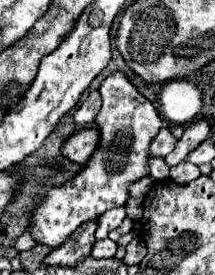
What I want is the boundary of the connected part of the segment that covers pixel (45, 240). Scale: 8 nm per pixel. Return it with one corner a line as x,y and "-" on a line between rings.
125,72
109,74
101,88
103,106
95,118
101,130
101,144
97,154
85,164
85,168
65,182
63,186
55,186
43,196
41,206
35,210
29,230
37,238
39,244
47,244
51,248
61,246
69,234
73,234
83,222
99,218
105,210
123,206
129,200
127,186
147,174
149,160
149,142
161,128
161,118
155,106
131,84

